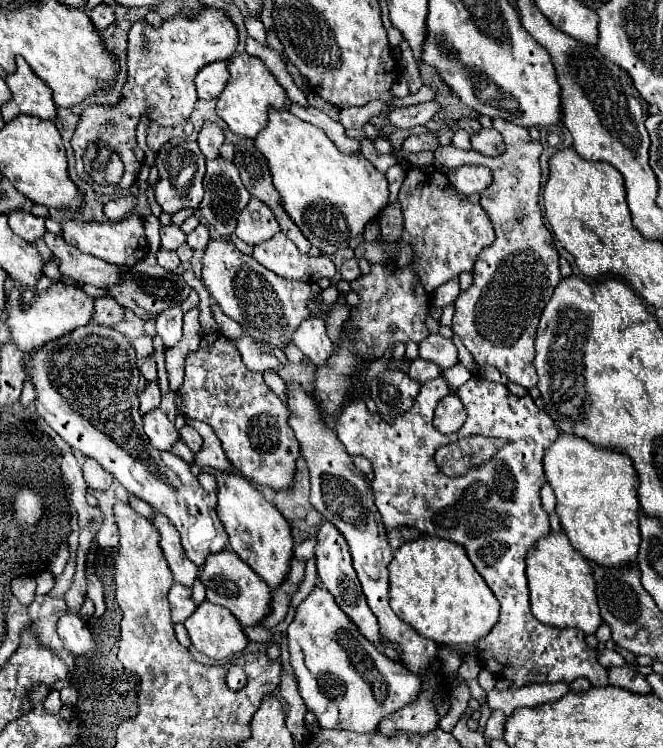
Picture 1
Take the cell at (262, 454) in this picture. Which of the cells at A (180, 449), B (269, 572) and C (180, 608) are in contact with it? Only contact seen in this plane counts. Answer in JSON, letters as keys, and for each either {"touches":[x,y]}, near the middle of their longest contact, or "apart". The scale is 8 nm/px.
{"A":"apart","B":{"touches":[245,476]},"C":"apart"}

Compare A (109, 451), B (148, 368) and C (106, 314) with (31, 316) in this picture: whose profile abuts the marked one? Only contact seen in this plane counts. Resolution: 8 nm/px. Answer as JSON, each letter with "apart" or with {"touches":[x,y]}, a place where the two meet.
{"A":{"touches":[57,338]},"B":"apart","C":{"touches":[92,309]}}

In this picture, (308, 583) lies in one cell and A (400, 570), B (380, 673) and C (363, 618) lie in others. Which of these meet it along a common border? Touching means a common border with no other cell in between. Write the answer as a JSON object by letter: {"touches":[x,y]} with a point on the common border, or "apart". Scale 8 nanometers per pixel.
{"A":"apart","B":{"touches":[307,596]},"C":{"touches":[316,569]}}

